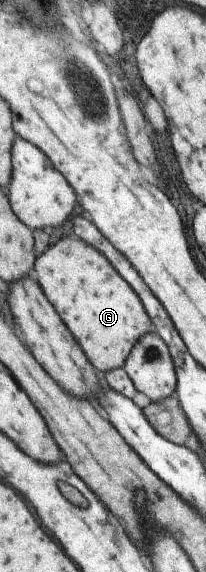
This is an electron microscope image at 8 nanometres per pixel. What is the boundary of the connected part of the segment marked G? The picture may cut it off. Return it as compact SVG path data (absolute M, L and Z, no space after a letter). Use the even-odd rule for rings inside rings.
M74 235L60 239L50 246L43 256L38 256L35 271L38 283L46 291L47 298L62 315L69 330L73 332L87 354L87 358L91 360L95 368L98 368L101 375L109 370L123 368L139 341L155 331L150 313L134 287L123 278L122 274L119 274L114 264L102 251L97 250L83 239Z

